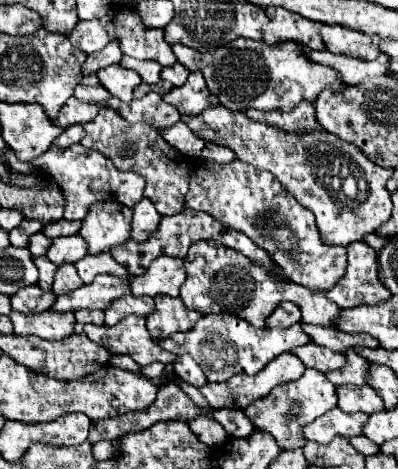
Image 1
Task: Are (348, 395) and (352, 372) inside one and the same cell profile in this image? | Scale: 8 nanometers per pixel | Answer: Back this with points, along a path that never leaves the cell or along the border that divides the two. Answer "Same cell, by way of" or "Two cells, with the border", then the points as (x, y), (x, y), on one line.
Two cells, with the border (336, 387), (340, 387), (341, 385), (356, 385), (357, 387), (362, 387), (368, 384)

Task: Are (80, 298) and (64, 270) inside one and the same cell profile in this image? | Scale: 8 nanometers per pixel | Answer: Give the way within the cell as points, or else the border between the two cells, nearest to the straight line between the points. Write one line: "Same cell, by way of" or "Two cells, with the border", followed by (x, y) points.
Two cells, with the border (56, 296), (64, 295), (65, 293), (70, 293), (71, 291), (78, 289), (79, 287), (81, 287), (81, 285), (84, 284)

